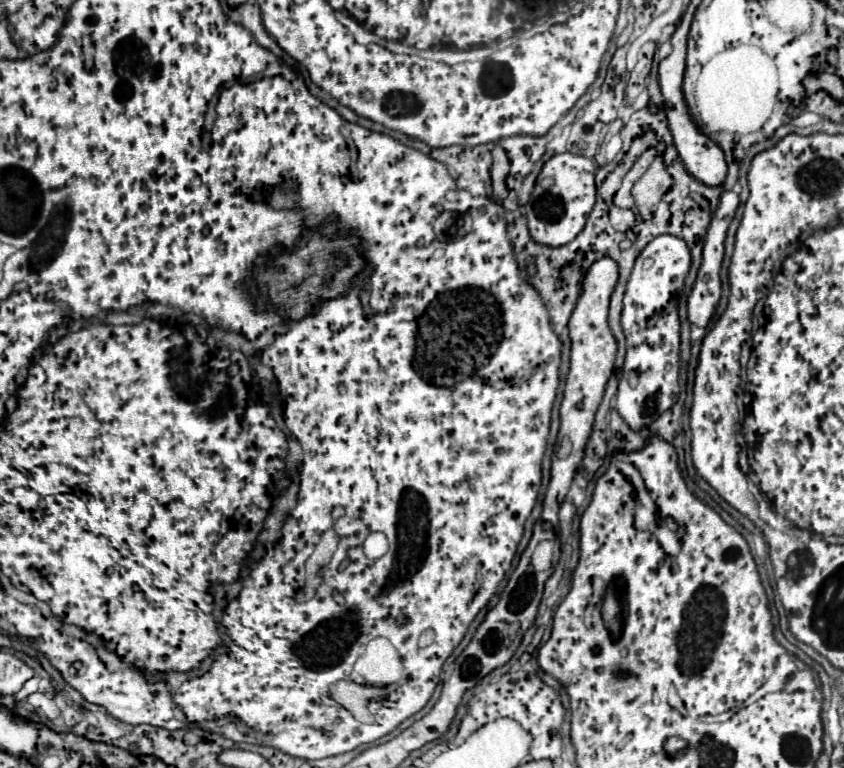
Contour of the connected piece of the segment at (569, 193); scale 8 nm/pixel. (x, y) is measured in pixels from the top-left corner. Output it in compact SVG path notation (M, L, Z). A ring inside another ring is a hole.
M556 153L548 159L536 179L530 201L524 205L526 223L530 237L540 245L560 247L570 243L584 227L586 217L590 215L596 203L596 185L594 185L596 167L594 161L574 153Z

